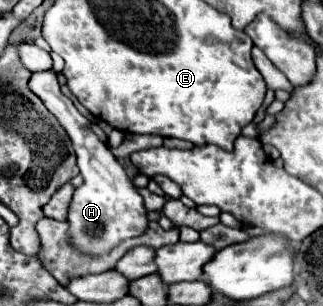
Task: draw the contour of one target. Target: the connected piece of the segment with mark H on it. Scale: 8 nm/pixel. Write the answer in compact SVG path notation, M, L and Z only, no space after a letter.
M37 71L31 73L29 89L39 95L39 99L45 103L45 107L57 117L61 127L69 133L77 163L81 169L83 185L75 189L73 199L69 203L67 211L67 223L69 223L69 243L81 251L83 255L107 255L113 247L117 247L121 241L143 235L145 227L149 223L147 209L143 203L143 197L139 195L133 181L127 177L125 169L119 165L119 161L111 155L109 147L97 139L97 135L89 129L89 121L75 109L71 99L67 99L57 83L57 77L53 71Z

